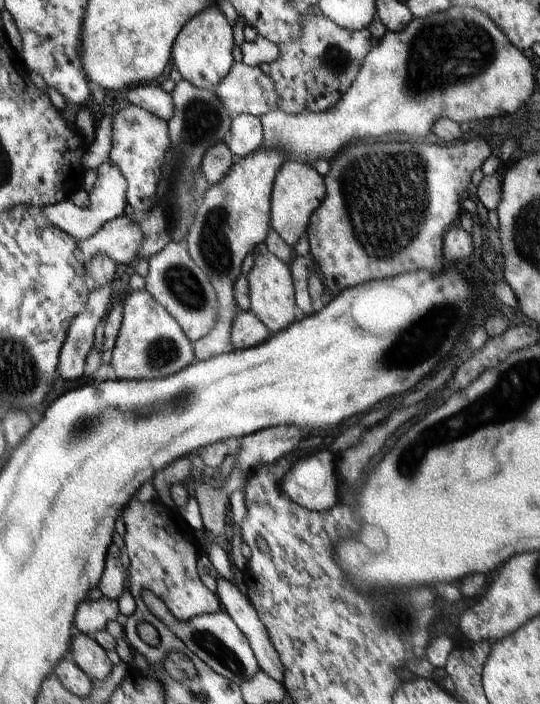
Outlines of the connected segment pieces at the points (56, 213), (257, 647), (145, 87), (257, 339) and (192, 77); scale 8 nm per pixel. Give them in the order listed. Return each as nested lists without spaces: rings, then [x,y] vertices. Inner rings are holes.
[[[108,158],[97,168],[96,172],[97,179],[94,190],[89,194],[90,206],[88,208],[81,208],[72,201],[63,200],[41,209],[43,218],[48,219],[77,241],[94,236],[106,221],[126,214],[129,208],[126,196],[127,182],[120,169]]]
[[[218,575],[215,594],[219,598],[223,610],[231,614],[232,620],[236,626],[239,626],[240,632],[246,636],[259,669],[276,679],[276,682],[283,684],[282,661],[271,643],[264,623],[260,620],[247,595],[243,594],[234,583],[228,582],[224,577]]]
[[[156,82],[132,85],[126,98],[131,105],[143,108],[166,122],[171,119],[174,110],[171,94],[164,92]]]
[[[236,308],[231,328],[234,350],[242,351],[261,345],[270,336],[271,330],[251,310]]]
[[[215,2],[189,20],[179,32],[172,47],[171,58],[184,81],[201,89],[212,91],[232,68],[234,48],[232,27]]]

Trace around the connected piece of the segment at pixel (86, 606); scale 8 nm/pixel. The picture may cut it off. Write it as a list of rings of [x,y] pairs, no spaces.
[[[106,597],[97,601],[86,600],[77,608],[74,628],[87,635],[103,631],[107,622],[116,619],[118,613],[117,600]]]

